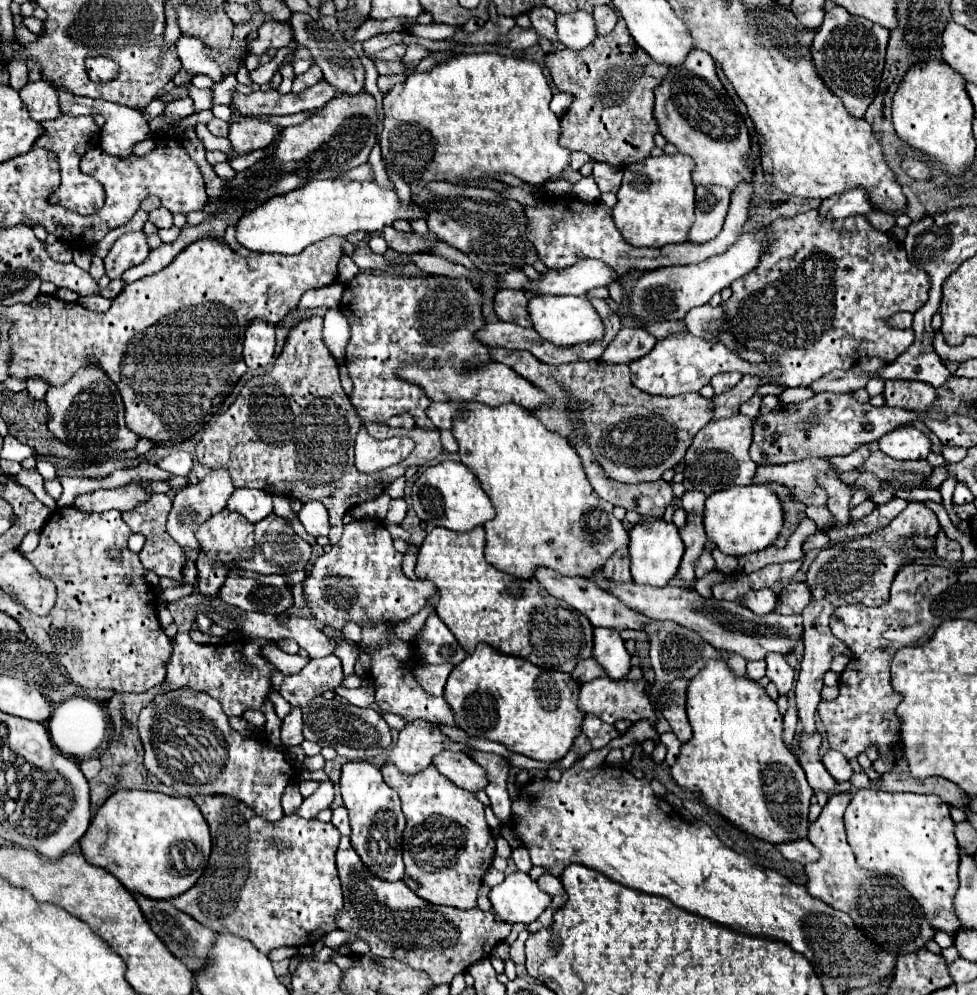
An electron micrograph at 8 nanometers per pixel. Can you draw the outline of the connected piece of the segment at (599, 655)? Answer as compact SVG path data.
M594 628L594 658L610 678L622 678L630 670L630 654L614 628Z

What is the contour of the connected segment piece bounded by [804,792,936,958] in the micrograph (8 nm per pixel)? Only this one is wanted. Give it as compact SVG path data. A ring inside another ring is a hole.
M850 792L832 796L822 808L818 820L812 822L808 828L808 840L820 850L820 860L804 866L808 874L808 892L810 896L830 904L832 908L846 912L866 938L870 938L876 946L884 948L894 958L904 952L912 952L914 948L924 948L926 942L934 938L936 928L928 924L928 918L924 916L920 904L916 904L910 892L894 878L868 872L856 864L854 852L846 842L842 822L842 814L850 802L850 796Z

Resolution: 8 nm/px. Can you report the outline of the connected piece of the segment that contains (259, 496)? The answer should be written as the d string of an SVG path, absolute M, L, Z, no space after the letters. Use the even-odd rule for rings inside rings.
M240 488L240 490L234 490L234 494L230 496L228 508L240 512L242 516L246 516L246 520L256 524L272 514L272 496L270 492L264 492L264 490Z

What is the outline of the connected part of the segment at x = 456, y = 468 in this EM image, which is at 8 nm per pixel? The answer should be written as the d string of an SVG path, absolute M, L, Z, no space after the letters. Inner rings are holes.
M444 460L436 466L428 466L416 478L412 486L412 506L420 520L434 524L434 526L450 528L456 532L472 530L474 526L482 526L484 522L492 520L496 514L478 478L462 462L454 462L454 460Z

